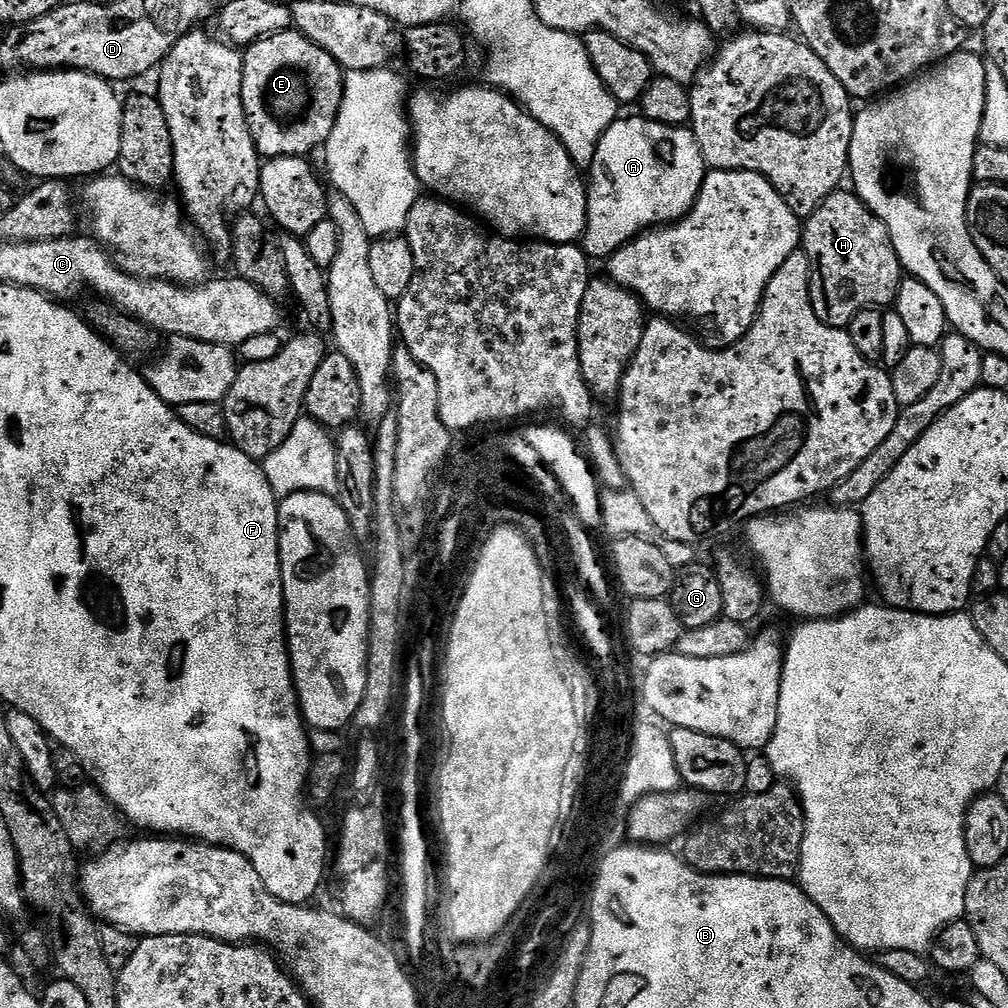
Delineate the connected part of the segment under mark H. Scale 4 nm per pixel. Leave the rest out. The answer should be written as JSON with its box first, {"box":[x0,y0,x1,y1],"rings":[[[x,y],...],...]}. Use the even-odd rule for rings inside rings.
{"box":[802,191,902,329],"rings":[[[844,191],[832,192],[816,207],[814,214],[803,221],[802,251],[807,254],[810,262],[806,295],[812,300],[814,314],[818,314],[826,326],[847,329],[854,314],[863,308],[875,306],[884,310],[895,301],[896,292],[900,289],[902,269],[894,250],[894,242],[884,223],[860,201],[855,191]]]}

